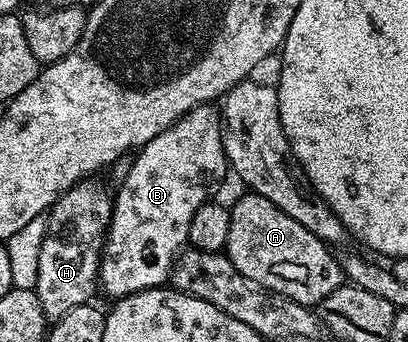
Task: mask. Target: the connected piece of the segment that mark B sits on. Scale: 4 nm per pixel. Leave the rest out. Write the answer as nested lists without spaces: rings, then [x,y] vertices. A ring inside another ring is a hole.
[[[212,104],[193,109],[167,131],[163,131],[151,143],[147,143],[132,158],[133,166],[127,179],[116,186],[113,197],[113,218],[109,220],[109,232],[105,248],[101,250],[100,288],[110,299],[129,297],[132,293],[164,286],[170,280],[179,254],[186,248],[191,219],[199,207],[212,202],[221,189],[225,176],[230,176],[229,160],[225,158],[223,117],[213,110]]]

